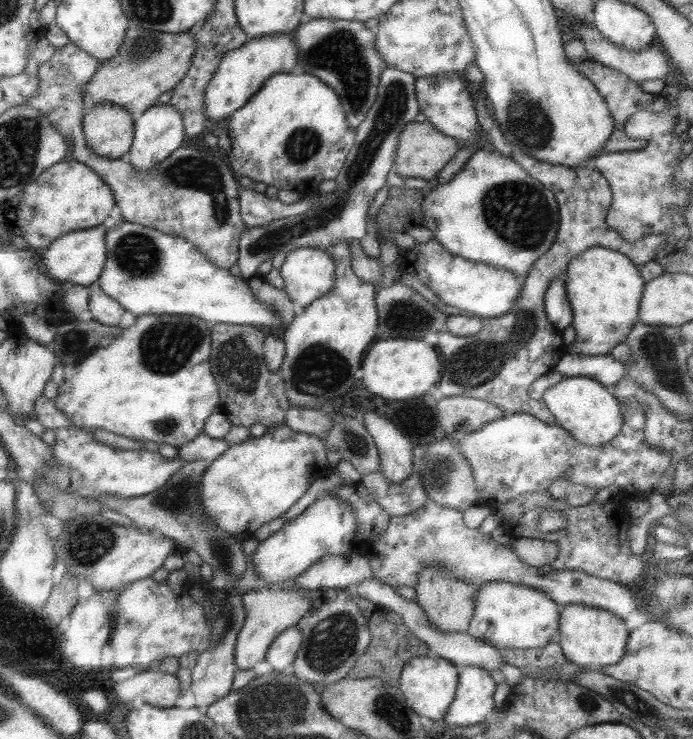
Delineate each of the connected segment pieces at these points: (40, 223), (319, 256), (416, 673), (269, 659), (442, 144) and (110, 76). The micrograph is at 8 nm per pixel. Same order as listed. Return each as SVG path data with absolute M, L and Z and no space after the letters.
M61 160L44 170L15 197L8 206L8 224L24 237L31 250L40 252L65 234L100 226L114 205L112 189L96 172L77 160Z
M302 247L290 251L279 271L283 290L300 306L307 307L334 286L335 262L323 249Z
M415 657L401 669L397 687L404 695L408 706L419 716L440 720L444 718L448 707L452 704L457 689L459 672L454 664L444 658Z
M288 627L271 642L265 661L276 672L283 672L294 663L296 654L302 644L302 633L298 627Z
M413 121L407 124L400 133L392 172L402 178L422 178L430 181L436 176L436 173L440 173L440 170L452 160L460 149L456 139L446 136L429 122Z
M137 27L127 29L124 43L116 56L100 64L96 75L85 86L82 92L85 98L90 98L94 104L114 104L131 115L143 113L148 108L157 105L158 98L182 81L188 73L192 56L196 53L196 37L194 32L184 34L166 34L159 31L152 33Z

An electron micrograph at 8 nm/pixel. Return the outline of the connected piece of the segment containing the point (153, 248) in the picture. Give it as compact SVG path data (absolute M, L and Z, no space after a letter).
M123 220L106 230L105 243L106 262L97 280L99 286L137 318L188 315L209 325L252 325L268 332L280 326L276 310L261 304L246 279L220 268L180 236Z

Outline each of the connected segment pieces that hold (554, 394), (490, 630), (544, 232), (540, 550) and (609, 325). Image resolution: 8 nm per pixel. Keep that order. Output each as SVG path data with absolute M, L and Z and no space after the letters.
M588 377L563 378L544 392L541 401L548 407L557 424L567 430L580 444L608 444L618 436L623 423L622 403L609 388Z
M490 582L484 584L475 596L475 607L467 633L500 649L536 650L544 648L557 639L559 616L562 606L552 600L542 590L510 584L510 582Z
M480 148L465 162L464 167L446 184L436 185L432 191L424 195L422 204L423 226L432 231L433 237L448 251L456 256L464 257L466 260L476 260L484 264L491 264L494 268L503 268L509 270L514 276L518 276L522 283L536 262L551 246L554 244L559 229L559 204L555 199L554 193L546 188L538 180L534 180L520 168L514 159L506 157L496 151L494 148Z
M515 538L510 548L520 561L536 569L545 564L550 566L560 552L554 542L530 538Z
M592 247L570 260L563 278L571 304L572 326L577 338L568 353L582 356L606 355L625 342L631 328L639 322L640 299L647 283L624 253L609 248Z

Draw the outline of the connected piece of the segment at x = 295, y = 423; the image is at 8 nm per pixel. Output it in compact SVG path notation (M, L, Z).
M290 407L285 414L285 424L294 432L320 437L331 429L333 420L316 409Z

